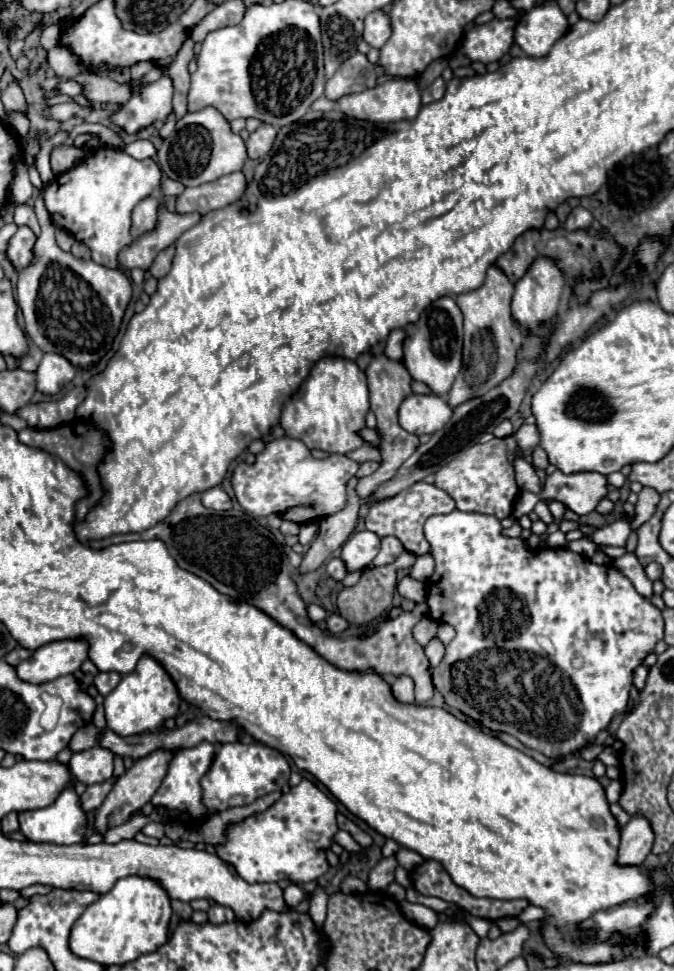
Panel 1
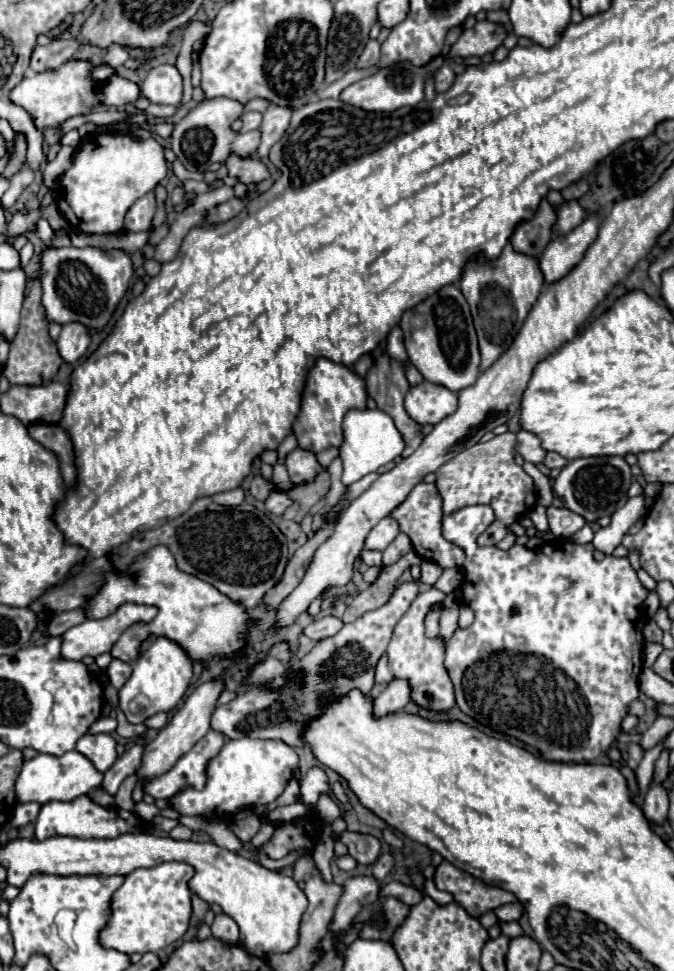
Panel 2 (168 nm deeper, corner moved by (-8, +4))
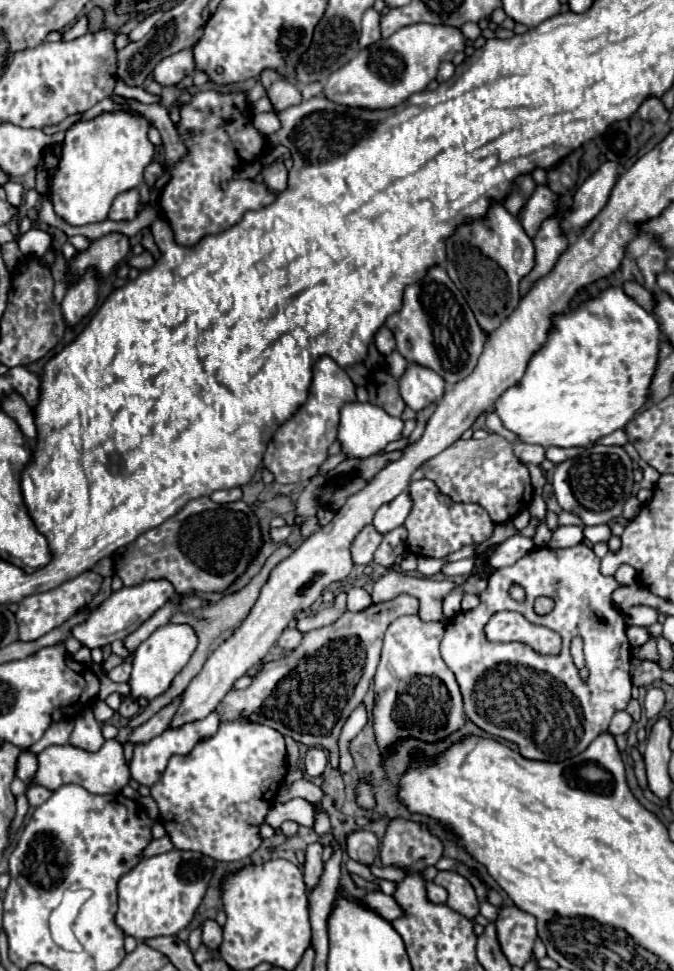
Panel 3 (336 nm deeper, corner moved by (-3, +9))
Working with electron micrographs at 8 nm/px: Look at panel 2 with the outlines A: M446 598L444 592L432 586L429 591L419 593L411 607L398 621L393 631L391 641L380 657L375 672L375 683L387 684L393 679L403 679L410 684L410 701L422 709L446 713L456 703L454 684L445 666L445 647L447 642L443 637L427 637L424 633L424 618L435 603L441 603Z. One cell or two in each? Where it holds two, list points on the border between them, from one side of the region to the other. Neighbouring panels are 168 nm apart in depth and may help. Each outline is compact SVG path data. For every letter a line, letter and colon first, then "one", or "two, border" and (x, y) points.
A: one

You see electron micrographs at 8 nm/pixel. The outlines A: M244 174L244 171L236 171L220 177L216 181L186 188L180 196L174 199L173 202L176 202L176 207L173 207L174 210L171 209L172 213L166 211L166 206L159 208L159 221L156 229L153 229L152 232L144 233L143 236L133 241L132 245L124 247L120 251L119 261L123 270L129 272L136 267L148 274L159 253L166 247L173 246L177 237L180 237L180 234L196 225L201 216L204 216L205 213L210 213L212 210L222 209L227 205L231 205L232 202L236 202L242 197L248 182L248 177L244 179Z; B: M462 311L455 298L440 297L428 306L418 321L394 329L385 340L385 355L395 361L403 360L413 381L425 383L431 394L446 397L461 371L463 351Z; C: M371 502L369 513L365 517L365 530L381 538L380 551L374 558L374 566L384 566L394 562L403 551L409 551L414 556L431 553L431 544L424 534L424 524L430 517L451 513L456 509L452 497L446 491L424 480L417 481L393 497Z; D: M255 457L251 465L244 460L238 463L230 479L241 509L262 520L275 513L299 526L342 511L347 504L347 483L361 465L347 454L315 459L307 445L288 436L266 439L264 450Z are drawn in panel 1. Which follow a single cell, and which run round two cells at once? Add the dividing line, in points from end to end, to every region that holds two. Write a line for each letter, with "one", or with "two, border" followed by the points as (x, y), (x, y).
A: two, border (173, 210), (181, 214), (197, 212), (201, 215)
B: two, border (403, 327), (405, 332), (405, 339), (402, 343), (403, 359)
C: two, border (380, 537), (385, 535), (395, 536), (405, 550)
D: one

